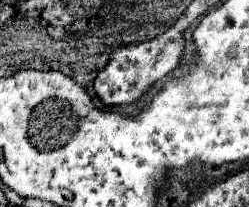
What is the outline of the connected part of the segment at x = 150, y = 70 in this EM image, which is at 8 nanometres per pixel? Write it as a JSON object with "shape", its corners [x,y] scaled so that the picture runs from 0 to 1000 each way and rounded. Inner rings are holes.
{"shape":[[[715,111],[715,130],[683,130],[675,150],[643,159],[618,188],[466,227],[442,256],[434,314],[386,362],[386,391],[378,391],[378,440],[410,478],[410,498],[418,507],[538,498],[570,469],[570,449],[586,449],[586,430],[618,391],[675,362],[675,343],[715,314],[715,275],[723,275],[723,246],[731,246],[731,188],[723,188],[731,150],[739,150],[739,121]]]}

